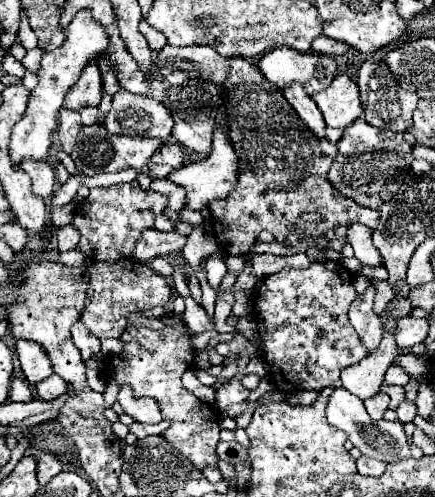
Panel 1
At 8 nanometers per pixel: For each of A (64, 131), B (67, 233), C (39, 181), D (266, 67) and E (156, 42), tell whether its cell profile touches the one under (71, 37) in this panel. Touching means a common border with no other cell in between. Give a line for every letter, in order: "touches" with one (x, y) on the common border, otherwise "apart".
A: touches (57, 119)
B: apart
C: touches (32, 159)
D: apart
E: apart

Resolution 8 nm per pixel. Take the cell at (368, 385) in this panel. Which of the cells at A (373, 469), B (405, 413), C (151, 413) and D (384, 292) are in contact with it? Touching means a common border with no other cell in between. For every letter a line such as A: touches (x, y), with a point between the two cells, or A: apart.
A: apart
B: apart
C: apart
D: touches (390, 304)

